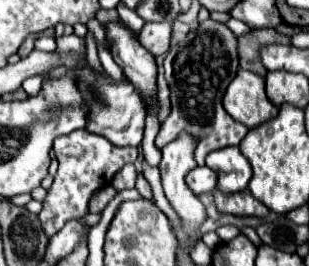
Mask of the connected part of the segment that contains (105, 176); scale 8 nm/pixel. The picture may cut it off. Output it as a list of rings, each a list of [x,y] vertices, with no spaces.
[[[85,128],[73,130],[71,134],[59,136],[55,140],[55,156],[59,162],[59,170],[55,174],[53,186],[47,192],[47,198],[43,200],[43,210],[39,214],[39,220],[43,224],[43,230],[47,236],[53,236],[63,228],[65,222],[73,218],[83,218],[87,214],[89,198],[103,186],[111,184],[113,176],[129,162],[135,162],[139,156],[137,148],[119,148],[113,146],[107,138],[87,132]]]

